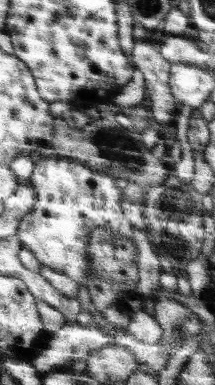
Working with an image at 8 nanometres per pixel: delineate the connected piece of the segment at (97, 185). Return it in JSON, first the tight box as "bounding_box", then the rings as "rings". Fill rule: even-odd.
{"bounding_box":[17,156,133,287],"rings":[[[51,156],[37,158],[30,176],[32,189],[35,191],[36,199],[33,208],[21,219],[17,229],[17,238],[21,247],[29,248],[35,255],[41,266],[55,269],[59,273],[67,275],[77,284],[87,287],[90,272],[90,258],[86,250],[90,243],[91,233],[95,229],[111,230],[111,233],[119,234],[119,237],[133,239],[133,229],[130,220],[125,218],[119,202],[121,202],[121,190],[115,186],[115,178],[111,173],[92,169],[83,162],[66,157]]]}

